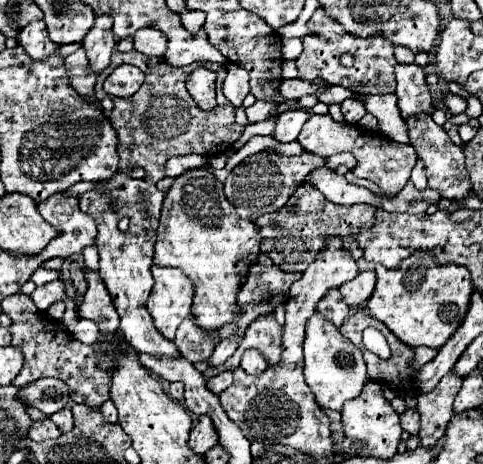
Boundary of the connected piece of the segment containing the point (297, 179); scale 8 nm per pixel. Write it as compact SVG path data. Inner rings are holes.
M258 152L248 156L242 164L238 164L224 182L224 192L230 204L236 208L238 216L256 220L262 214L280 210L292 192L304 184L310 170L324 166L324 158L316 154L302 154L302 156L282 156L276 152Z

